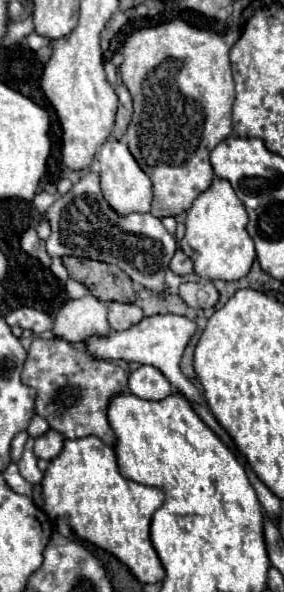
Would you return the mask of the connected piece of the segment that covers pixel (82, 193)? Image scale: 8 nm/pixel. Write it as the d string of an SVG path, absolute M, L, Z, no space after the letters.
M84 172L82 178L72 186L72 190L58 198L44 212L44 218L52 228L52 234L46 240L50 258L78 256L114 264L122 268L132 278L132 282L152 292L160 292L164 288L164 270L168 268L168 260L176 252L176 238L168 234L162 222L152 214L118 216L106 204L100 192L100 176L96 172Z

